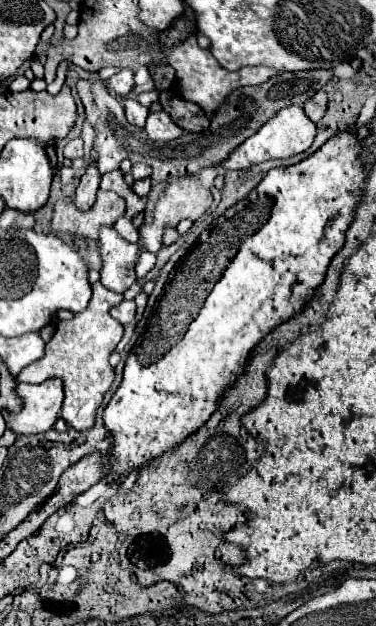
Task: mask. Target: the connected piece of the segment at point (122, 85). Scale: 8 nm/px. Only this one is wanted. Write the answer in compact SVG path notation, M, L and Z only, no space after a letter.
M119 71L111 79L107 79L107 87L119 97L127 97L129 91L133 89L133 73L131 71Z

